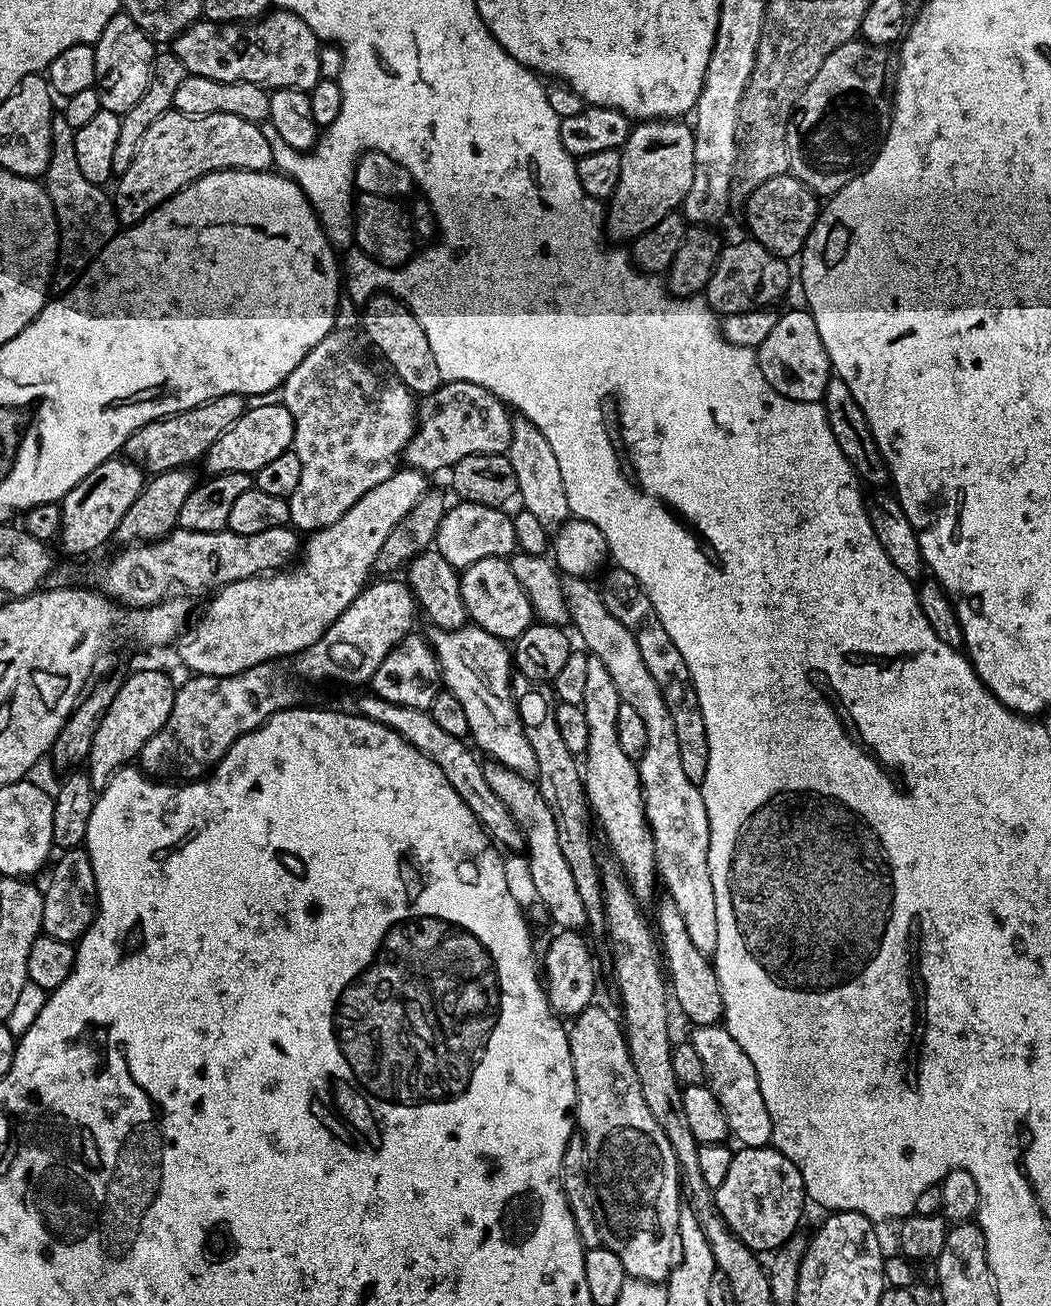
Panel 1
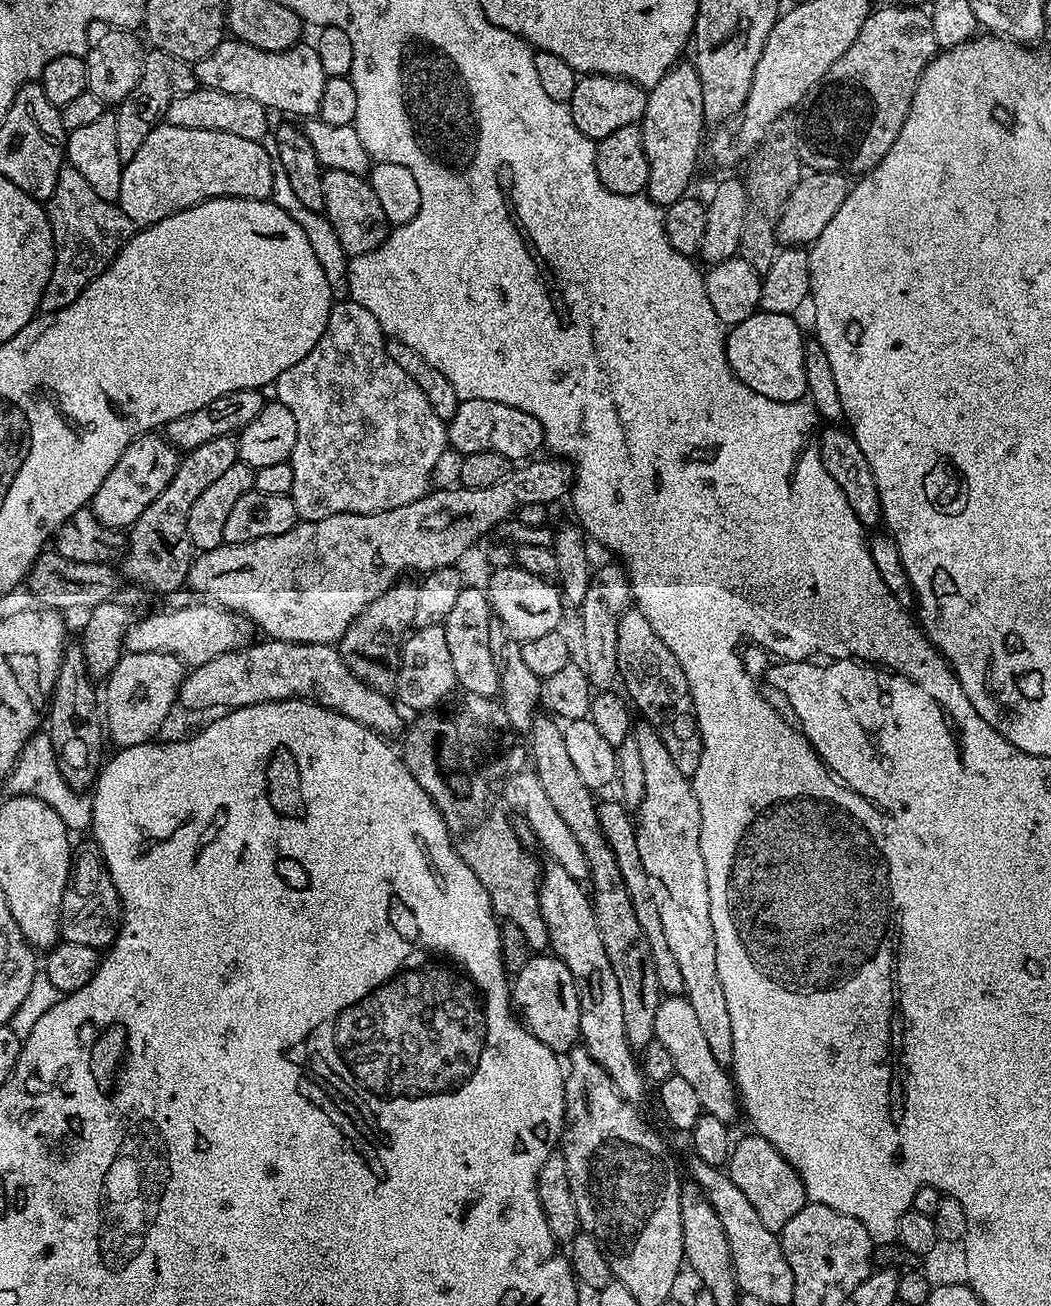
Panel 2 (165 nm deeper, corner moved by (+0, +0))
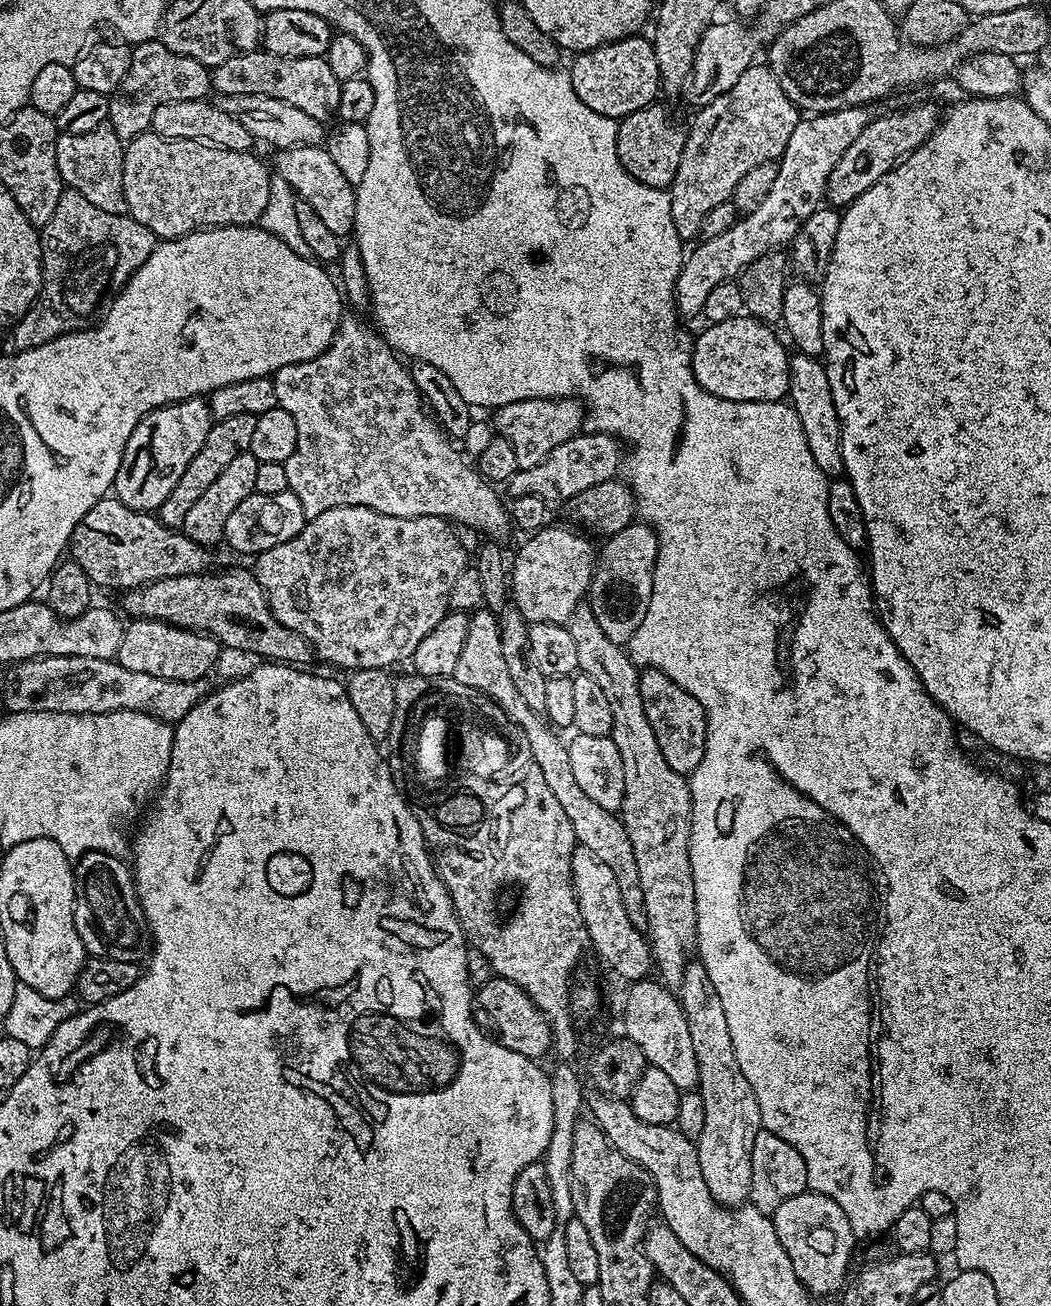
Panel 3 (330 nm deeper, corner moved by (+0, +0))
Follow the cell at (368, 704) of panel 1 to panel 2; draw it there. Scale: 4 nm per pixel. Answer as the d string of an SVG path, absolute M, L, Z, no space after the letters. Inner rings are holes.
M264 638L261 641L261 644L252 642L247 648L220 654L218 658L210 658L210 662L195 665L185 675L180 687L179 707L181 709L184 707L188 712L204 712L207 708L220 708L216 710L245 708L264 704L268 700L308 700L312 704L320 704L324 708L334 710L346 718L357 720L371 732L379 732L385 738L392 738L392 735L399 730L400 716L396 713L397 705L385 693L362 683L352 673L350 666L346 666L346 662L340 656L339 647L330 644L299 644L271 638Z

